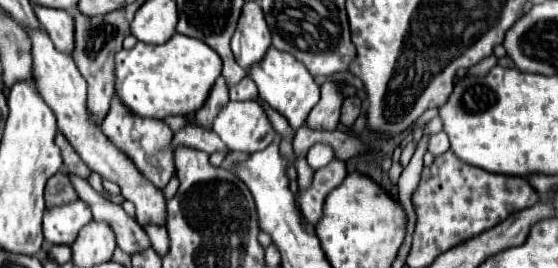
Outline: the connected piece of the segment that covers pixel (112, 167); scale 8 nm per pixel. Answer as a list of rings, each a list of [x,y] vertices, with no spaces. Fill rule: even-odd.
[[[27,29],[31,43],[33,43],[33,77],[35,77],[35,87],[39,95],[43,95],[43,101],[55,111],[57,117],[57,127],[59,131],[69,139],[73,149],[79,153],[83,163],[99,173],[103,179],[109,179],[121,187],[121,195],[129,199],[137,207],[137,223],[141,227],[145,225],[165,225],[167,219],[167,199],[161,189],[151,187],[135,167],[131,167],[131,159],[123,155],[123,151],[115,151],[115,145],[103,135],[101,127],[97,123],[91,123],[91,115],[87,115],[87,83],[79,75],[79,69],[73,61],[73,57],[59,53],[47,33],[43,29],[31,31]]]

